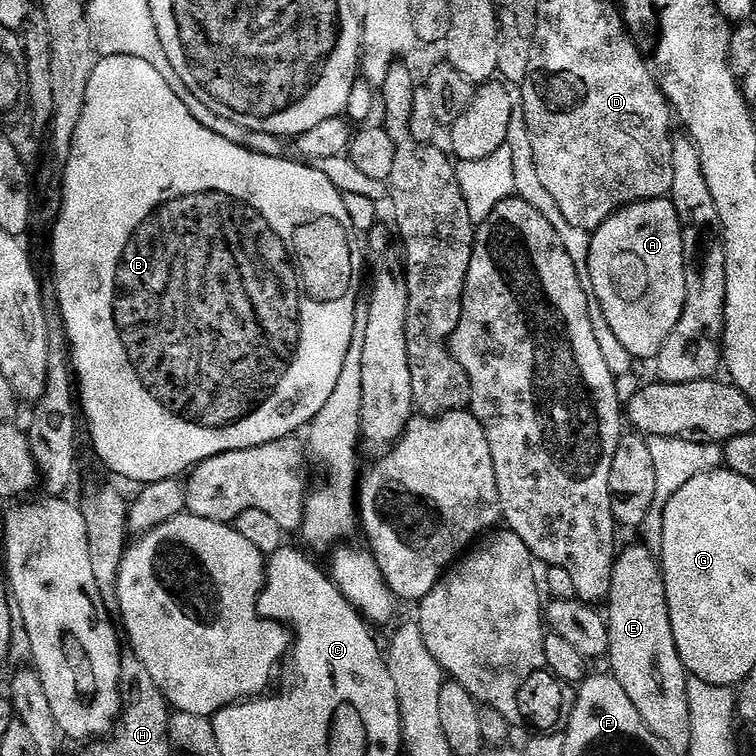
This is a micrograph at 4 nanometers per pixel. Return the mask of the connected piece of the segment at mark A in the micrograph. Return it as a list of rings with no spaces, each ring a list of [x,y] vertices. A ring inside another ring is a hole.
[[[671,199],[642,200],[638,204],[630,204],[615,212],[601,228],[591,233],[591,237],[588,259],[590,278],[594,278],[591,295],[602,306],[602,314],[606,314],[606,322],[610,322],[610,330],[614,330],[618,342],[622,342],[637,361],[651,361],[659,356],[666,338],[670,338],[674,326],[678,326],[678,318],[682,318],[686,302],[684,228]]]

